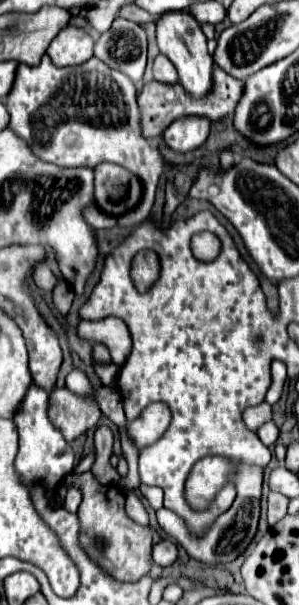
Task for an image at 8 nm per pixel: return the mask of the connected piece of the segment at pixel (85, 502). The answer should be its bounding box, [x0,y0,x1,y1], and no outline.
[62,471,152,581]

